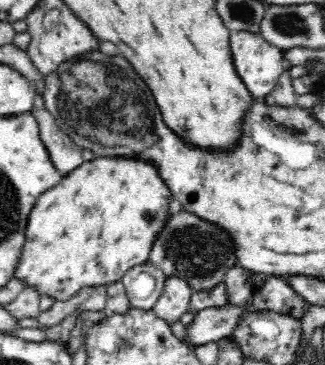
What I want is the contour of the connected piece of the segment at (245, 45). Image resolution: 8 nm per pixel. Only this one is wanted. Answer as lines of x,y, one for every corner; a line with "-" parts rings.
236,31
229,36
230,55
233,65
246,91
254,99
264,99
275,89
277,81
284,71
283,51
276,45
265,41
259,32

